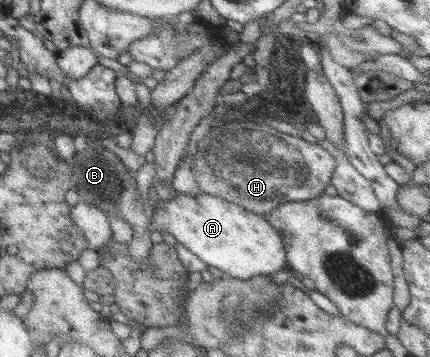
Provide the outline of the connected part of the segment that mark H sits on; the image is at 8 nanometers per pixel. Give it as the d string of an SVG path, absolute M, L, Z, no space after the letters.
M236 120L228 121L224 126L216 124L198 141L190 168L199 192L237 204L261 217L272 212L279 204L308 200L322 193L330 183L336 159L308 137L291 136L266 124L254 122Z

